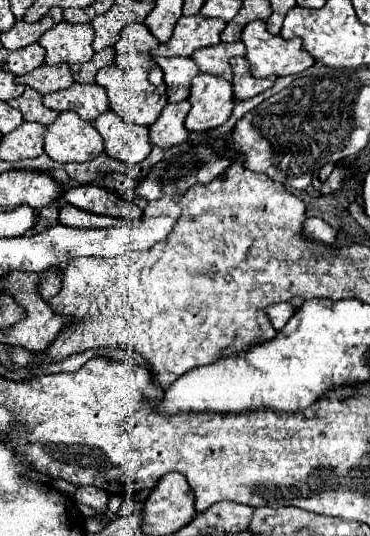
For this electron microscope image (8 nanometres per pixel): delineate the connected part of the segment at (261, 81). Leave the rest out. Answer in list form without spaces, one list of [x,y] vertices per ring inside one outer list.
[[[232,58],[230,60],[230,68],[234,72],[234,96],[238,100],[248,100],[256,94],[262,94],[264,90],[272,88],[274,80],[268,78],[252,78],[254,74],[250,74],[250,64],[246,62],[246,58]]]

